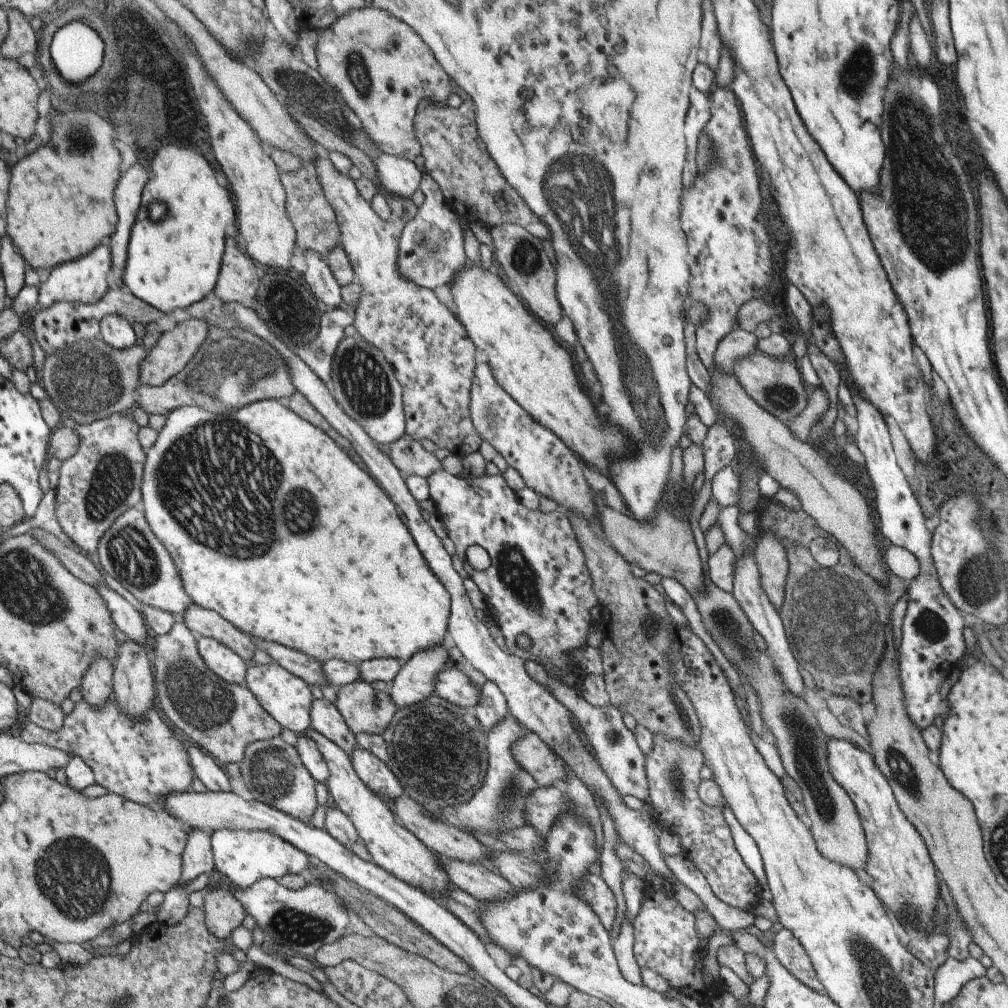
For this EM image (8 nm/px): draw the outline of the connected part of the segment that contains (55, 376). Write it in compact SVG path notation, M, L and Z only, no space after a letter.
M100 337L75 341L66 346L68 344L55 354L46 356L41 370L37 372L40 386L47 390L47 397L58 412L67 412L72 423L89 424L89 420L133 407L133 390L139 385L139 364L146 355L143 346L133 344L119 350L105 344Z

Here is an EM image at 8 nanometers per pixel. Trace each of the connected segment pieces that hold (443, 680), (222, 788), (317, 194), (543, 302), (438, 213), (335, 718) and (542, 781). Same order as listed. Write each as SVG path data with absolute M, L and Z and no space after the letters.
M449 666L437 675L434 690L437 695L451 704L468 710L471 710L481 698L480 687L474 684L465 672L456 669L455 666Z
M185 743L187 760L194 771L197 780L205 786L207 791L227 792L230 790L227 775L221 771L221 767L211 759L211 755L201 750L199 746Z
M312 165L301 166L293 172L279 172L279 178L285 193L286 214L293 225L295 232L296 250L305 252L311 250L325 259L327 252L340 244L339 228L335 222L335 216L323 196L317 175Z
M510 223L490 226L490 235L495 260L509 281L508 288L525 304L531 314L539 318L539 322L555 326L563 314L555 298L554 268L543 251L541 241L522 226Z
M425 172L421 175L418 189L423 193L424 199L418 206L415 217L402 226L397 246L397 272L407 282L433 290L447 284L455 272L466 266L467 259L462 247L466 224L460 223L460 217L444 206L439 187Z
M313 699L311 702L309 727L325 736L348 755L358 746L357 736L347 728L335 705L327 699Z
M527 731L515 740L511 756L539 787L548 787L555 780L565 782L564 762L535 733Z

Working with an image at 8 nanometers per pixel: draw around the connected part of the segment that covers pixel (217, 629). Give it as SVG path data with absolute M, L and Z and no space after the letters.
M190 602L182 618L185 626L196 637L207 637L219 641L219 644L230 648L231 652L237 654L245 664L253 660L253 653L256 649L253 644L254 640L223 620L217 612L201 608Z

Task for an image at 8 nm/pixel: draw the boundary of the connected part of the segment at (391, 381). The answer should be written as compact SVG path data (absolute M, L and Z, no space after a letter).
M359 334L342 337L333 354L331 376L326 386L336 402L345 407L377 445L388 446L404 434L405 417L399 383L383 354Z

